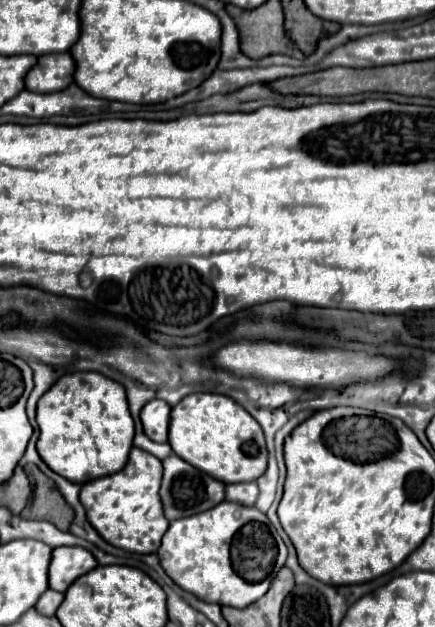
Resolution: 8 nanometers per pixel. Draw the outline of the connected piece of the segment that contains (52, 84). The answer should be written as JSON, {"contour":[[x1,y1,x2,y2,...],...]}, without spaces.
{"contour":[[68,52,64,54,42,54,38,56,36,66,28,70,24,76,24,84,28,90,36,92,52,92,62,90,74,82,74,60]]}

